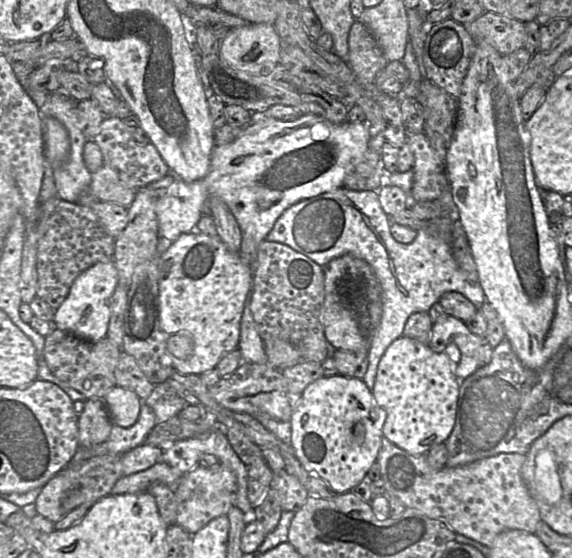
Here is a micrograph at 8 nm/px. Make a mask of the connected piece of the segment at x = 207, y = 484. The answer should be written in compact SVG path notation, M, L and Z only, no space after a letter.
M217 463L211 468L197 465L185 473L173 487L177 503L176 524L190 534L196 534L213 519L227 515L235 505L237 478L225 465Z

